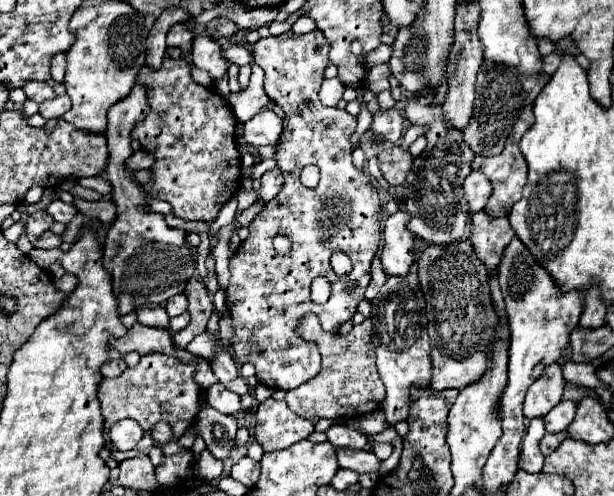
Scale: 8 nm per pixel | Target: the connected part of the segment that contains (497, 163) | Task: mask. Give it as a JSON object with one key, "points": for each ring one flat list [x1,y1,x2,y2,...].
{"points":[[531,106,523,108,517,124,513,126,513,132,509,134,509,138,507,138,507,142,505,142,503,152,497,154,497,156,491,156,491,158,473,158,473,162,471,162,471,170,485,174,485,176,489,178,491,186,493,186,493,192,491,192,491,196,489,196,489,200,487,200,487,206,485,206,485,212,487,212,489,216,493,216,493,218,497,218,497,216,507,216,507,214,509,214,509,208,521,198,521,190,523,190,525,180,527,180,527,164,525,164,525,158,521,156,519,140,521,140,521,136,533,126,533,120,535,120,533,108,531,108]]}

